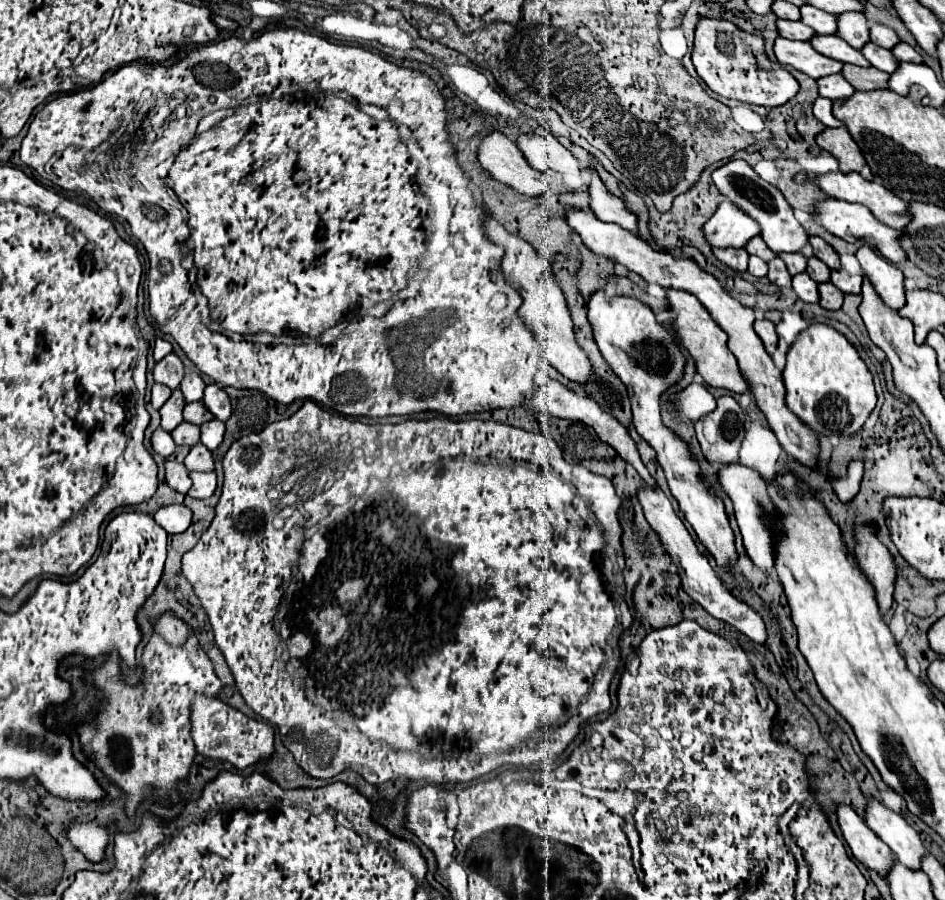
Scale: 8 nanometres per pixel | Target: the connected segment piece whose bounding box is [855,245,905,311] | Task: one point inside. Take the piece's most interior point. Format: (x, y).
(887, 280)

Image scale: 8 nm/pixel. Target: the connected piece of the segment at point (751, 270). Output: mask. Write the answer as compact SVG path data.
M749 257L749 267L747 267L747 273L749 275L753 275L753 277L757 277L757 279L761 279L761 277L765 277L767 275L767 263L763 261L763 259L759 259L759 257Z

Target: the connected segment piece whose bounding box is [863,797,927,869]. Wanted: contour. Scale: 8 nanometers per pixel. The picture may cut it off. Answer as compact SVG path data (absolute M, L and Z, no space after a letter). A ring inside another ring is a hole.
M865 797L865 823L867 827L897 855L905 867L919 869L921 857L927 853L917 831L903 819L903 815L891 811L875 797Z

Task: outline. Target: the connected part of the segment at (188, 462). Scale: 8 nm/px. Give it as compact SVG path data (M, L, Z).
M197 443L191 447L189 455L185 457L185 467L187 471L213 471L213 457L207 447Z

